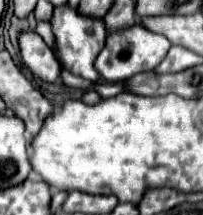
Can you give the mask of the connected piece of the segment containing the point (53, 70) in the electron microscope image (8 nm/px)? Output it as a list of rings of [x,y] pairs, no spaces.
[[[28,31],[20,35],[20,53],[24,65],[32,71],[32,75],[40,77],[46,83],[56,83],[60,79],[60,63],[38,33]]]

